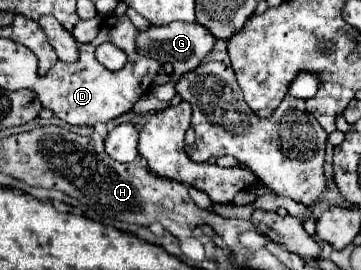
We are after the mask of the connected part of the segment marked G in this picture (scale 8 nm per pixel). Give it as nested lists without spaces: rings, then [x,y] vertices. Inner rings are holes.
[[[174,21],[168,25],[148,25],[146,31],[138,31],[136,35],[136,51],[156,59],[158,63],[170,63],[174,67],[174,75],[180,77],[192,69],[196,69],[202,59],[212,51],[214,39],[206,27],[200,27],[200,23],[182,23]]]

